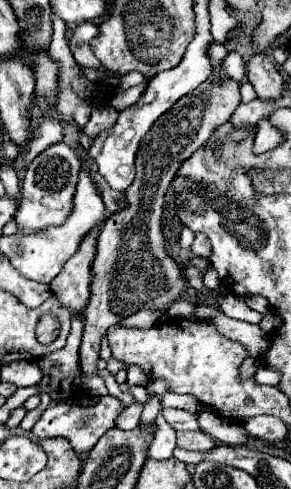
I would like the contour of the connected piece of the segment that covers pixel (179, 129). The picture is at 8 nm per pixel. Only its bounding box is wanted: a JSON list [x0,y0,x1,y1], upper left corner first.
[80,78,240,376]

